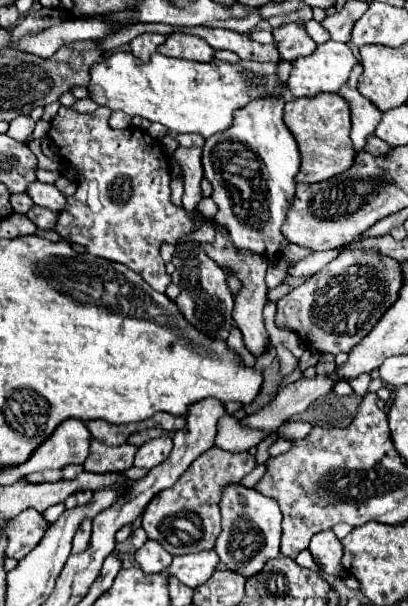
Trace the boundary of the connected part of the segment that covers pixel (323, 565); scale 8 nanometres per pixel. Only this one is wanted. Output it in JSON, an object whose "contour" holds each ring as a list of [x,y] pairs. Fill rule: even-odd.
{"contour":[[[322,531],[322,533],[314,535],[308,549],[310,549],[316,565],[320,567],[320,571],[324,575],[342,577],[346,573],[346,569],[340,563],[340,559],[342,559],[342,543],[334,535],[334,531]]]}

